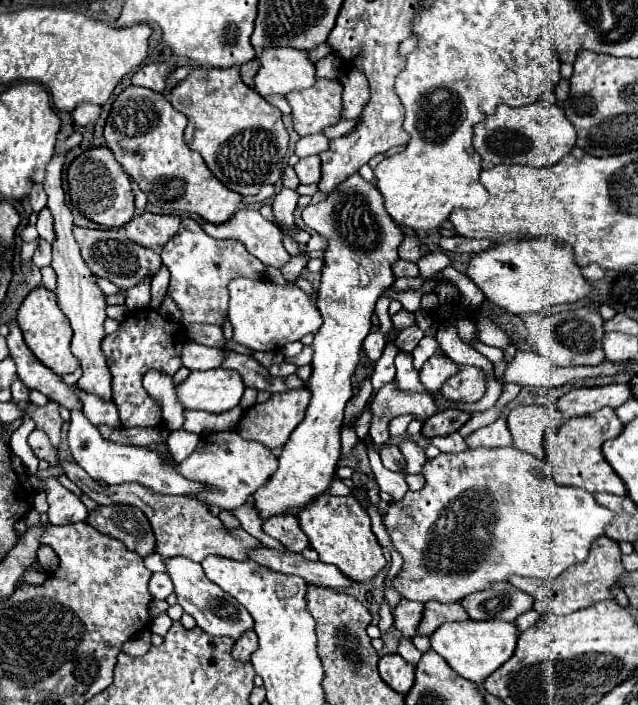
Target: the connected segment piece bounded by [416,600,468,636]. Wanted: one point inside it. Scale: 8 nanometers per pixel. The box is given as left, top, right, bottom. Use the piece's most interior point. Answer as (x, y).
(435, 613)

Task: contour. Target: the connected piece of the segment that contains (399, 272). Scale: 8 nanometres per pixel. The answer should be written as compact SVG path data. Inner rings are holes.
M396 260L394 266L392 266L392 272L394 272L396 278L400 278L400 276L410 278L410 276L414 276L414 270L416 270L416 266L410 260Z

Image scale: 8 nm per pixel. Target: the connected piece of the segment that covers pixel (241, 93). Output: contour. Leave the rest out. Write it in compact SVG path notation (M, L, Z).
M194 68L186 80L182 80L170 94L168 102L188 118L188 126L184 130L184 140L190 150L202 154L210 172L230 190L246 196L258 194L262 184L276 184L282 176L282 164L288 150L288 132L282 124L282 114L276 106L266 102L258 92L246 86L240 80L238 68L226 70L208 70L208 68Z

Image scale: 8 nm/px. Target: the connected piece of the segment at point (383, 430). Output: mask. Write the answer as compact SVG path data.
M382 386L372 402L372 424L370 436L374 444L386 444L390 440L388 422L400 414L412 414L418 420L428 420L438 412L434 398L430 394L414 394L414 392L400 392L398 388Z

